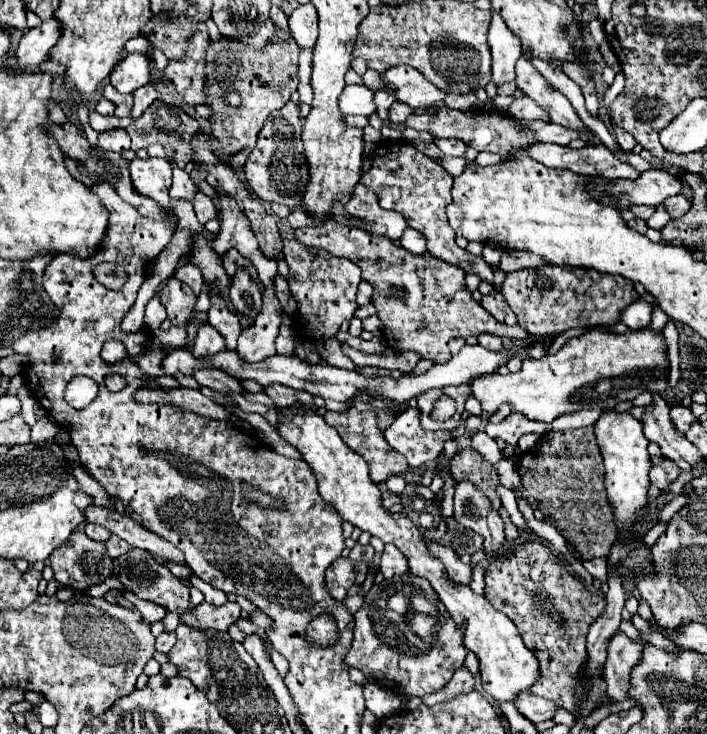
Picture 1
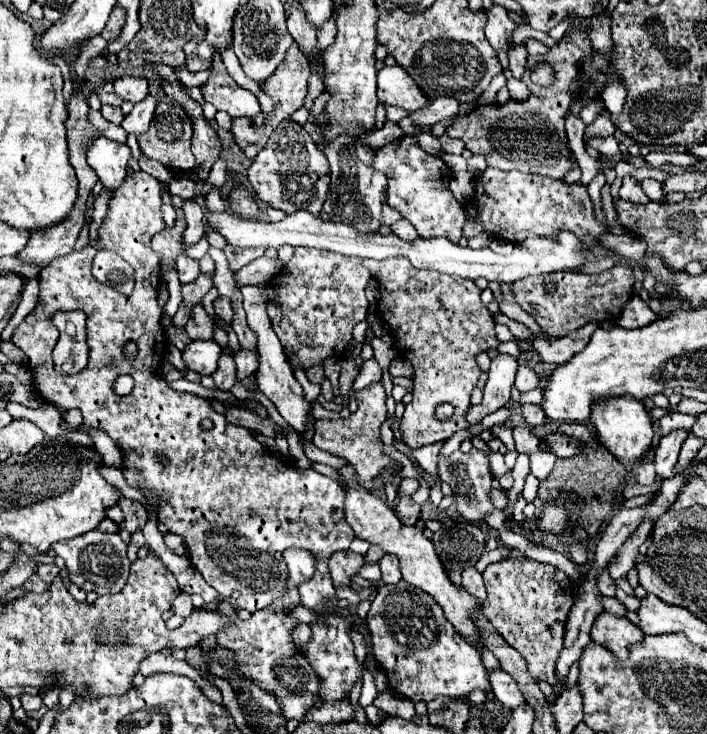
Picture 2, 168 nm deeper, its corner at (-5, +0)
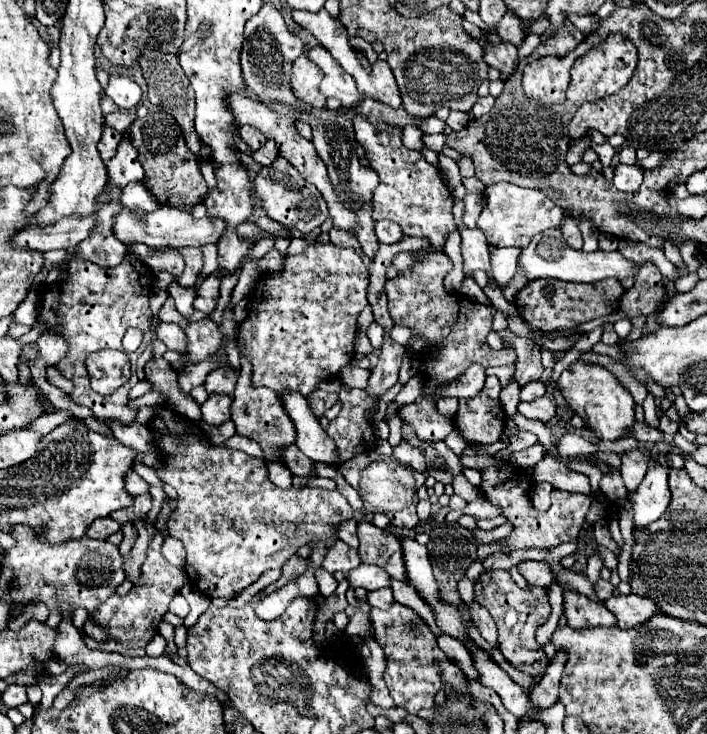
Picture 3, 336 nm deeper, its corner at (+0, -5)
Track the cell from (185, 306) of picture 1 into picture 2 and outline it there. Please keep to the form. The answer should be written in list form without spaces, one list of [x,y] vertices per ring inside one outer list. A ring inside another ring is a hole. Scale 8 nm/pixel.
[[[197,303],[191,309],[191,317],[185,325],[185,331],[189,337],[199,337],[199,339],[211,339],[213,337],[213,321],[201,303]]]

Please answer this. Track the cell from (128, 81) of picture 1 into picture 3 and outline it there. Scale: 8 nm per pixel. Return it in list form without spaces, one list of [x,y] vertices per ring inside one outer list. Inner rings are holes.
[[[112,74],[110,80],[108,80],[106,96],[110,96],[118,108],[130,110],[136,104],[140,104],[142,92],[140,92],[140,86],[136,82],[132,82],[128,76]]]

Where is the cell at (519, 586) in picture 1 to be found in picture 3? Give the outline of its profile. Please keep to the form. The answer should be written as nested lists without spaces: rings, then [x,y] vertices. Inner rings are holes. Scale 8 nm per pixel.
[[[488,570],[488,572],[482,572],[482,576],[474,582],[474,596],[476,596],[476,602],[484,606],[496,622],[498,644],[500,644],[500,652],[504,654],[504,658],[514,668],[526,674],[532,674],[532,676],[544,674],[548,660],[546,660],[544,648],[536,642],[534,634],[536,634],[536,628],[542,626],[550,616],[550,604],[548,604],[546,590],[538,586],[530,586],[530,590],[522,590],[512,580],[510,572]]]

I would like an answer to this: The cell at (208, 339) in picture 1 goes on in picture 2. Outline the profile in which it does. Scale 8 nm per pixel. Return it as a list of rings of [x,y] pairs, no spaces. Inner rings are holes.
[[[223,347],[221,349],[221,357],[219,357],[219,363],[217,363],[217,371],[213,373],[213,381],[215,381],[215,389],[221,389],[221,391],[229,391],[233,387],[233,383],[237,381],[235,379],[235,363],[233,363],[233,353],[229,347]]]

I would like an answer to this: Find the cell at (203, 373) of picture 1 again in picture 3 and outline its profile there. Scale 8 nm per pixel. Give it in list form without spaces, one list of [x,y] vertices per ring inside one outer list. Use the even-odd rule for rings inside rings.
[[[152,318],[152,324],[156,326],[156,328],[154,328],[156,338],[158,338],[160,342],[164,342],[166,348],[178,350],[180,354],[186,352],[186,336],[184,336],[184,332],[182,332],[180,326],[168,324],[168,322],[160,322],[160,320],[156,322],[156,318]]]

